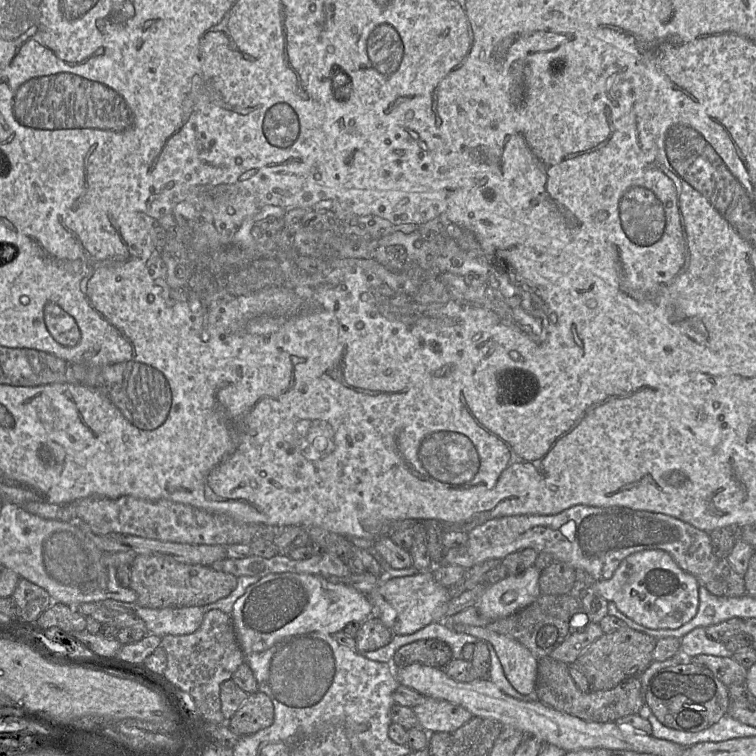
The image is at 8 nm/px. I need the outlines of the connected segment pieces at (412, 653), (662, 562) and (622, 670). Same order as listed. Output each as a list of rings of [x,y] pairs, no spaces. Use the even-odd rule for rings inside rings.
[[[439,639],[417,640],[400,647],[394,654],[391,664],[394,668],[413,663],[444,668],[452,658],[450,646]]]
[[[643,550],[622,560],[613,576],[596,581],[590,591],[614,602],[624,615],[650,629],[676,629],[694,618],[699,606],[699,580],[681,569],[663,550]]]
[[[625,626],[613,633],[604,633],[586,648],[575,664],[588,678],[594,690],[610,690],[630,677],[639,677],[653,662],[656,639]]]

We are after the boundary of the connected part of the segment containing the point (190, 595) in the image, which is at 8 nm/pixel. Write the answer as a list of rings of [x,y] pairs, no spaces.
[[[138,554],[131,564],[130,588],[137,594],[136,603],[147,608],[205,606],[228,596],[237,586],[237,577],[211,566],[187,564],[166,555]]]

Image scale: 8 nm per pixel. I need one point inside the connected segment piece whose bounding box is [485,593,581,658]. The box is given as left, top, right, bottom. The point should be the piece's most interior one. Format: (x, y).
(542, 626)

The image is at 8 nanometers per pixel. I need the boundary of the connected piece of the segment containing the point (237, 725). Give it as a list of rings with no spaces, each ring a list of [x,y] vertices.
[[[263,692],[249,694],[248,698],[228,720],[229,728],[239,736],[254,734],[269,727],[274,721],[272,700]]]

